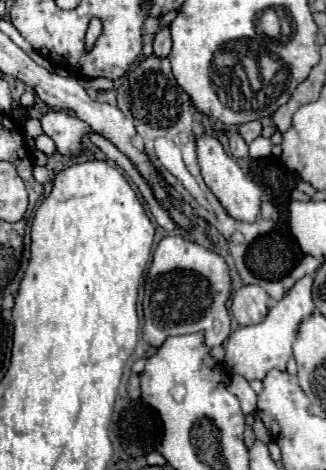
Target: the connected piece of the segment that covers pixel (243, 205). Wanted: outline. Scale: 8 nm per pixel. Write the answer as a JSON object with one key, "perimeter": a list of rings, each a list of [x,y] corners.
{"perimeter":[[[210,134],[200,136],[196,140],[196,148],[198,148],[198,162],[200,162],[204,182],[212,190],[212,194],[220,200],[224,210],[238,222],[254,222],[260,214],[262,203],[263,191],[260,185],[251,178],[247,178],[247,175],[240,170],[240,166],[236,164],[236,160],[224,152],[222,144],[214,136]]]}

